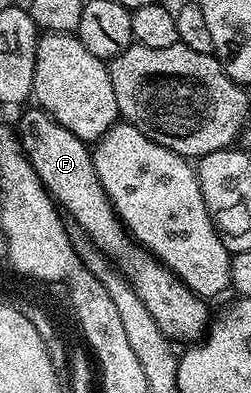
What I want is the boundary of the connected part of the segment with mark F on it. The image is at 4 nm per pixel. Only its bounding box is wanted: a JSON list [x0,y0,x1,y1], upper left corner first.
[16,105,208,341]

